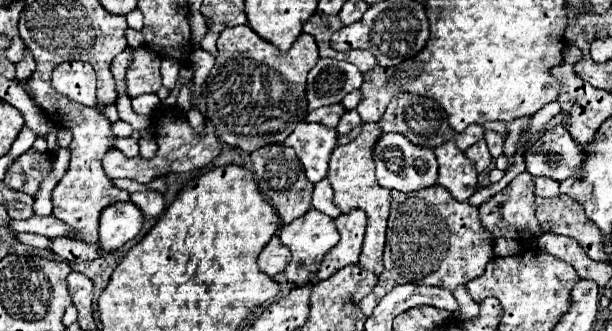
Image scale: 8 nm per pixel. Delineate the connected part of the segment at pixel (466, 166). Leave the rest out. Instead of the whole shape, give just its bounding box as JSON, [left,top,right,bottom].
[434,140,478,200]

